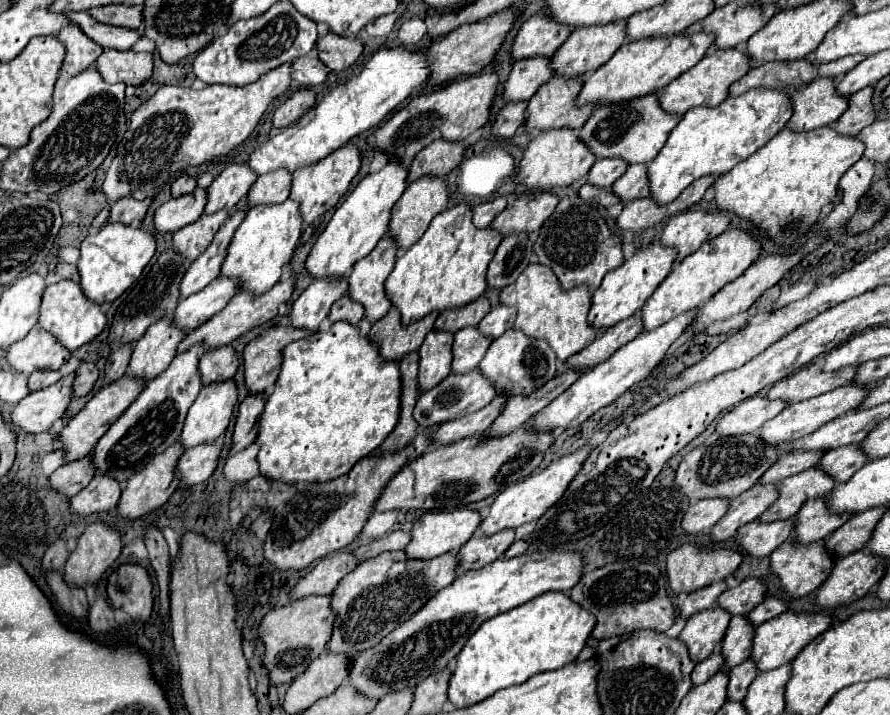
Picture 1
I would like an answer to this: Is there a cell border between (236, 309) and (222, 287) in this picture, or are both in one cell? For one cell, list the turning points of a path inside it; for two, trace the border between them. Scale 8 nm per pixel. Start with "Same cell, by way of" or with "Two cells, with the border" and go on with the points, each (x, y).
Two cells, with the border (190, 331), (200, 328), (207, 320), (221, 312), (240, 291)

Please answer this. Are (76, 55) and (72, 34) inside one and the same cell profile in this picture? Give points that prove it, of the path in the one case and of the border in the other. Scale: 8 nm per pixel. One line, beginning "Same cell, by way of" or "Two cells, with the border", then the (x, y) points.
Same cell, by way of (76, 45)

